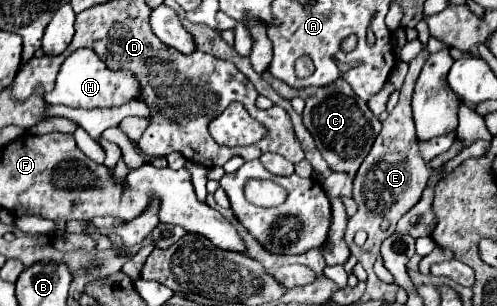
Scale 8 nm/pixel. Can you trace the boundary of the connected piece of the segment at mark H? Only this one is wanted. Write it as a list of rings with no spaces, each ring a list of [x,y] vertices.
[[[80,48],[72,52],[66,62],[60,66],[56,88],[44,94],[50,104],[64,104],[70,108],[118,108],[130,100],[140,98],[140,80],[134,72],[128,70],[110,70],[90,48]]]

